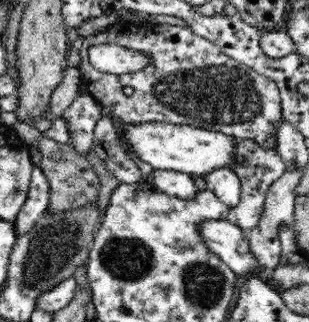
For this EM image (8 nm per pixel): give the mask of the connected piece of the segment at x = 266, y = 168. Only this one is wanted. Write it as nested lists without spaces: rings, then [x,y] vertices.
[[[236,138],[236,152],[240,154],[242,163],[234,167],[235,172],[241,181],[241,197],[239,205],[229,209],[227,221],[240,227],[240,230],[249,233],[254,227],[259,225],[265,209],[265,200],[272,183],[278,181],[286,169],[286,162],[273,145],[262,147],[261,144],[254,140]]]

